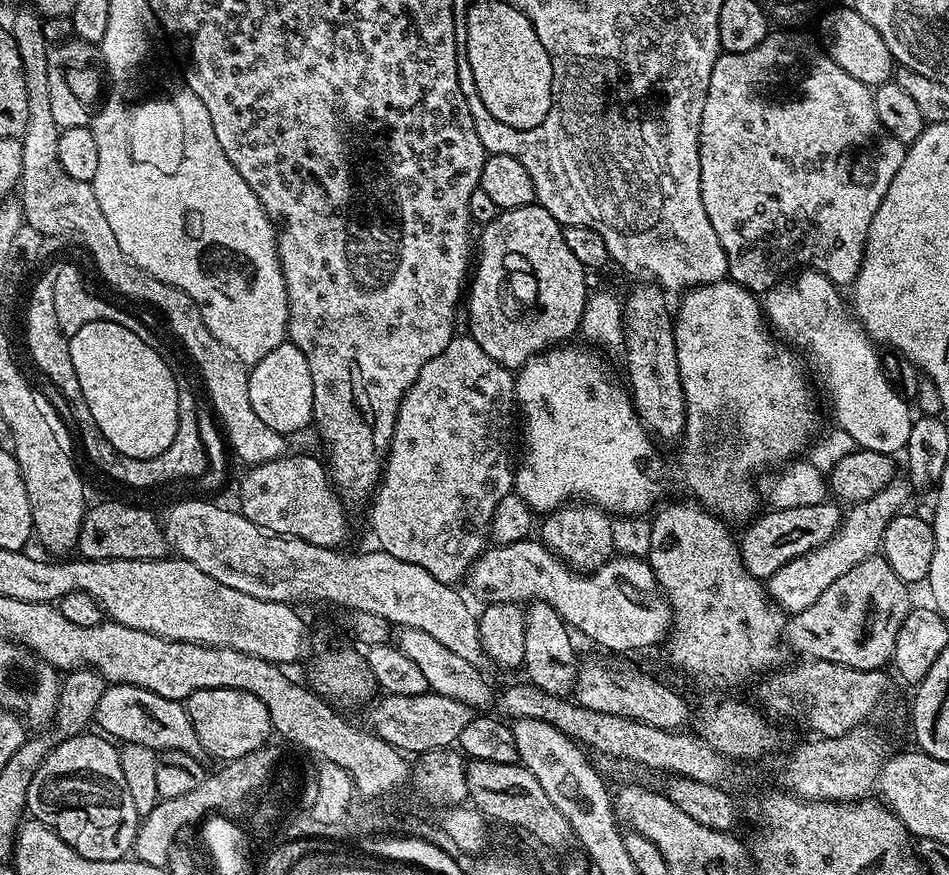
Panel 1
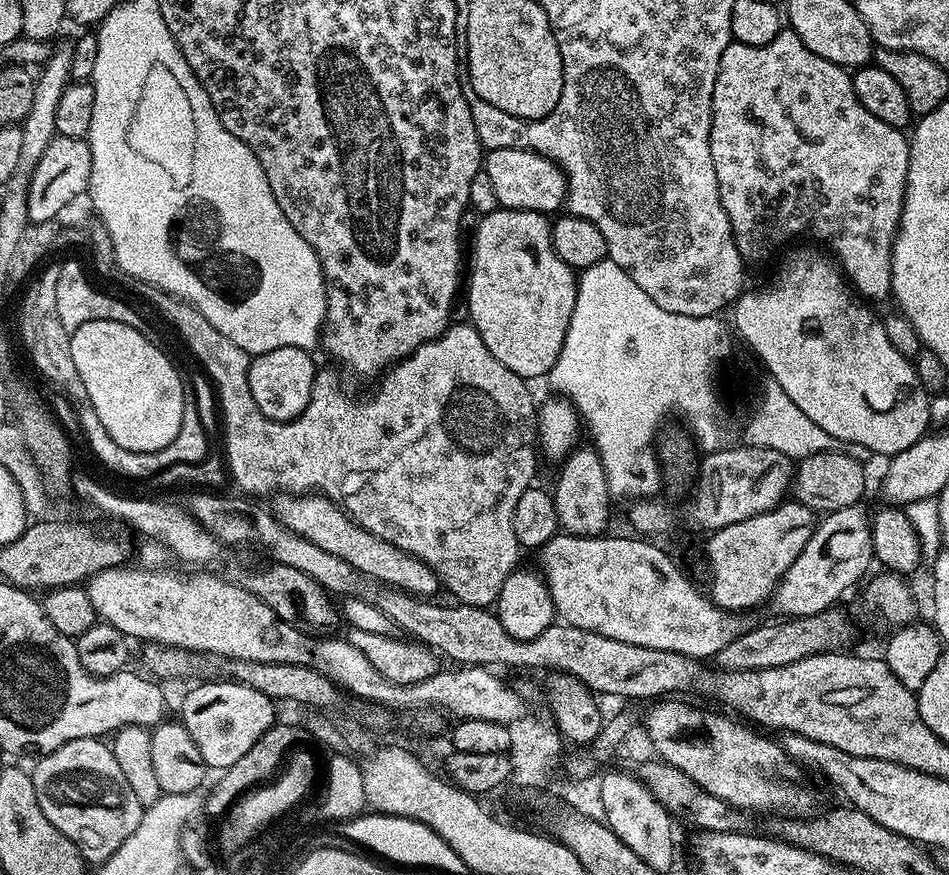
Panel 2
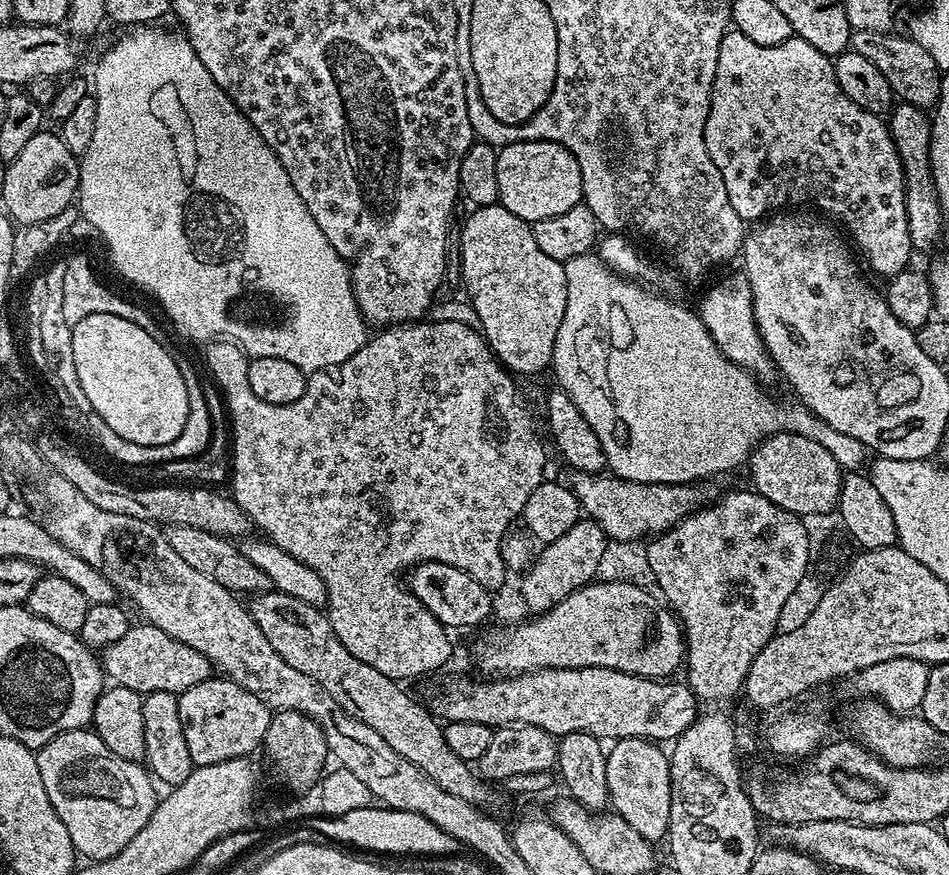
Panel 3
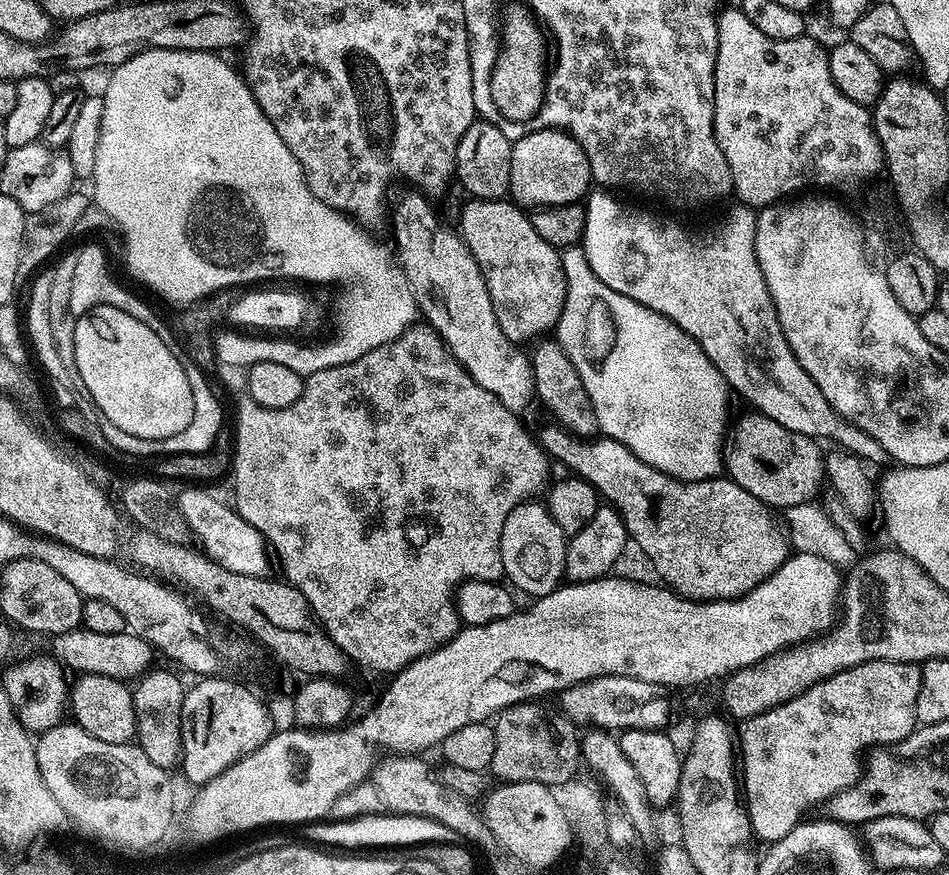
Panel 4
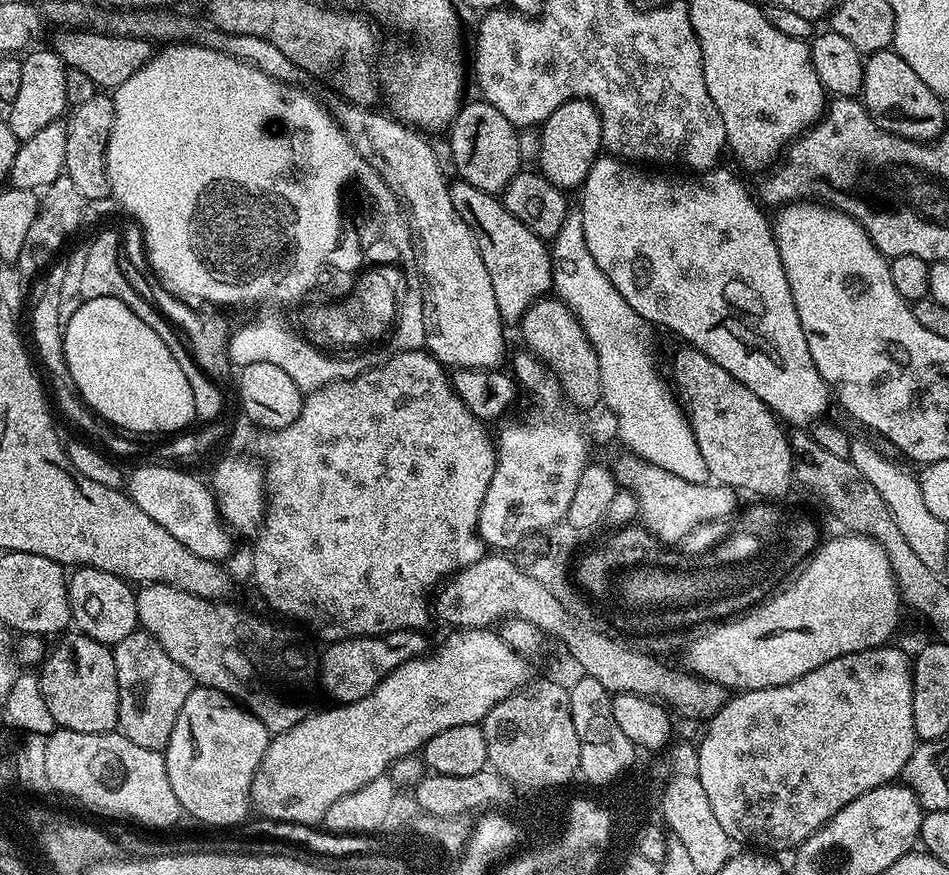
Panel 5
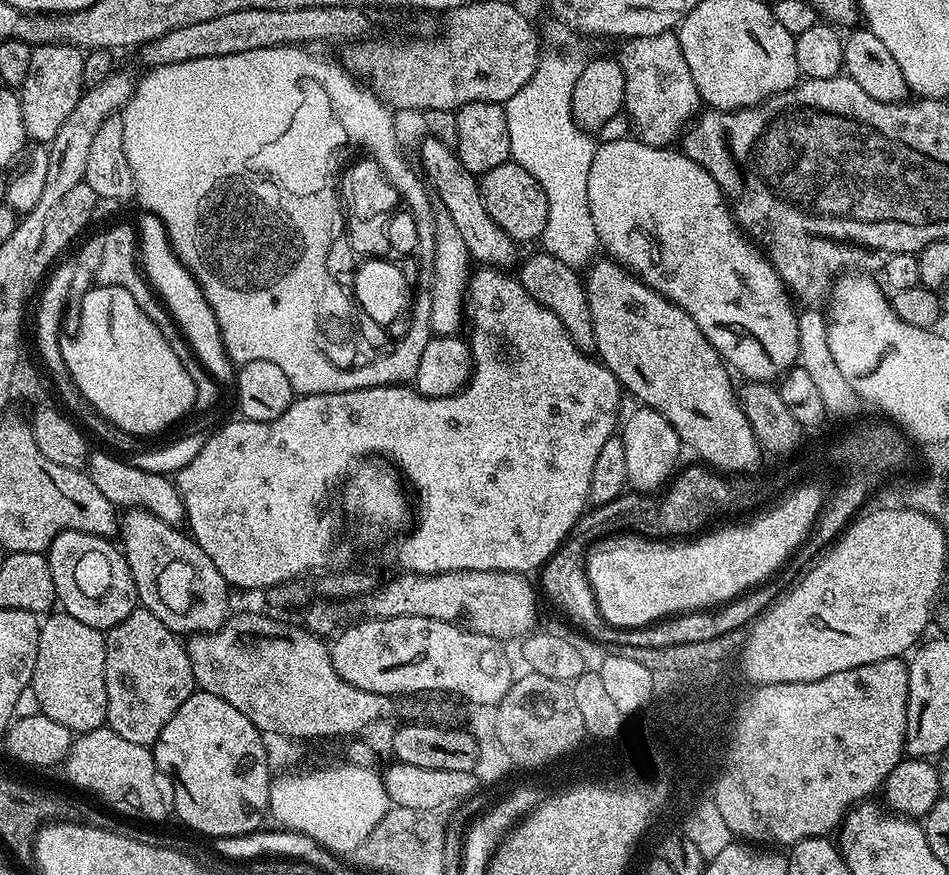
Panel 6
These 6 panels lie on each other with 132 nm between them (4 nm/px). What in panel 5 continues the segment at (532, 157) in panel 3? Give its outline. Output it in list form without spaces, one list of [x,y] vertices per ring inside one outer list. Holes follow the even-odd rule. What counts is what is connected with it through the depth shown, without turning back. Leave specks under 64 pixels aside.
[[[567,100],[549,114],[538,132],[538,165],[542,175],[554,186],[579,189],[590,166],[602,152],[602,126],[596,108],[588,100]]]

